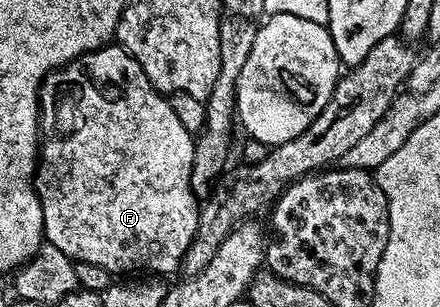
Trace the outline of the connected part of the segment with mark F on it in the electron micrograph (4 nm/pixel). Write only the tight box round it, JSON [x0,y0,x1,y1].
[35,44,200,276]

